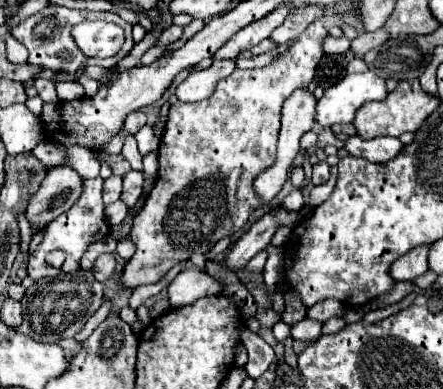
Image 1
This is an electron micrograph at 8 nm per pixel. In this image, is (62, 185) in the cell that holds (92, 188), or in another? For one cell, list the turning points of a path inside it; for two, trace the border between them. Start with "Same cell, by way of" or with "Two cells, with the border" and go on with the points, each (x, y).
Two cells, with the border (41, 230), (58, 219), (73, 204), (77, 203), (82, 192), (83, 179)

